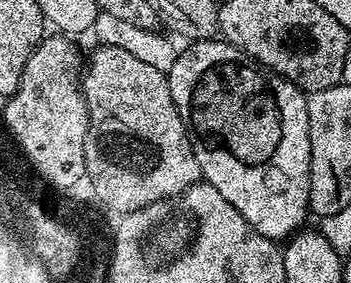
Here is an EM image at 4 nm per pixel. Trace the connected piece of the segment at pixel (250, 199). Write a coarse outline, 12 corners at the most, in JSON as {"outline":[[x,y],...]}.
{"outline":[[221,38],[168,72],[202,179],[275,241],[310,206],[307,92]]}

